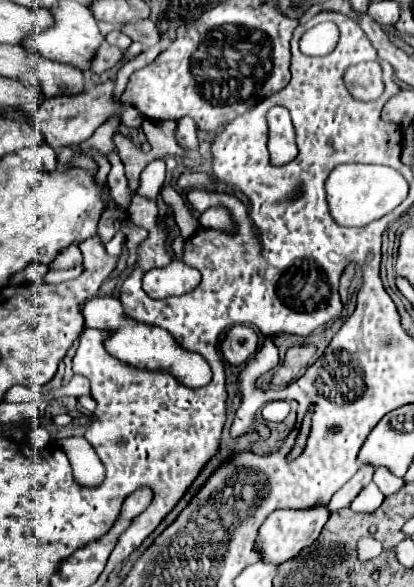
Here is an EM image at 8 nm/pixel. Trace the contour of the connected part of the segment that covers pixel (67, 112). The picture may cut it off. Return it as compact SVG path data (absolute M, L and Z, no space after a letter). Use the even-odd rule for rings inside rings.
M106 81L102 85L94 85L90 89L86 89L86 93L74 95L74 97L50 97L46 99L36 117L38 117L38 131L42 133L44 141L50 147L70 147L70 145L80 145L82 141L90 139L92 133L104 125L112 115L120 117L120 125L128 127L128 129L140 129L144 117L134 109L134 107L122 107L120 101L112 101L112 87L114 81Z

